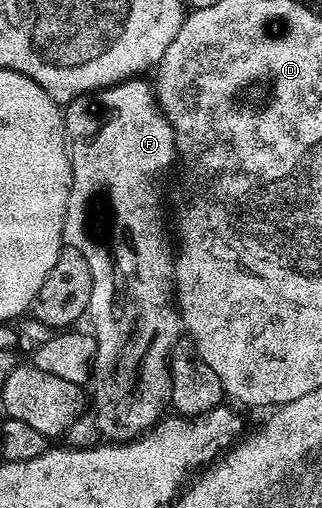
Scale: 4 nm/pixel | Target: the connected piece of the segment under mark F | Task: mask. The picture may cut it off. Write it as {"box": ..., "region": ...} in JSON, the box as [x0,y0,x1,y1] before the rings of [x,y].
{"box":[63,79,182,443],"region":[[[144,79],[119,81],[118,84],[111,85],[109,89],[98,89],[95,93],[88,93],[84,97],[74,99],[63,110],[63,115],[68,158],[72,164],[72,186],[64,220],[64,241],[70,247],[82,251],[82,259],[90,263],[90,279],[92,280],[90,303],[86,314],[87,320],[92,320],[90,332],[96,338],[96,362],[92,365],[90,382],[93,409],[91,412],[96,418],[96,426],[101,438],[112,443],[135,441],[137,437],[161,420],[165,412],[163,411],[164,405],[166,409],[169,404],[172,387],[170,358],[173,347],[182,337],[182,322],[174,304],[174,253],[173,250],[168,250],[168,241],[164,238],[164,213],[160,210],[160,189],[156,186],[160,172],[170,168],[172,160],[174,162],[177,160],[176,136],[172,131],[172,125],[160,111],[153,86],[149,82],[147,85]]]}

